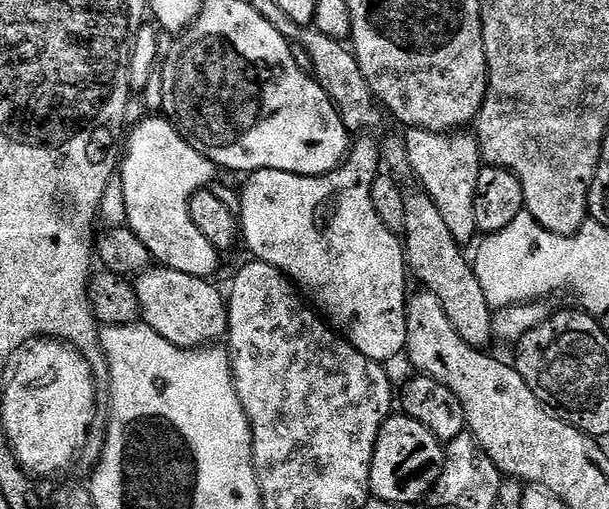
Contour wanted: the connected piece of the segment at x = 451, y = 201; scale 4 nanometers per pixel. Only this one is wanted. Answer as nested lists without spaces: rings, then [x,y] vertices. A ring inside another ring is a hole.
[[[406,128],[404,147],[410,159],[410,168],[424,187],[425,195],[440,210],[452,238],[460,245],[469,245],[470,239],[479,235],[476,226],[476,198],[478,179],[484,167],[481,152],[478,151],[478,137],[470,130],[451,130],[449,132],[430,132],[426,128]]]

